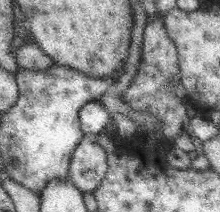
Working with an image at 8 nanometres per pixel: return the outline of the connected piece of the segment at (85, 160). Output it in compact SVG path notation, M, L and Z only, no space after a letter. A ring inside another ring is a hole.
M83 136L71 153L66 178L77 190L91 193L105 176L106 156L91 137Z

